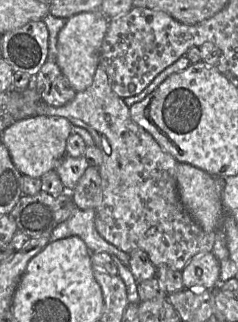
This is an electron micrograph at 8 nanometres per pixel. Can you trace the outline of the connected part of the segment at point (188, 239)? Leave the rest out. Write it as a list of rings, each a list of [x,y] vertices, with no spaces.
[[[98,65],[93,82],[86,90],[76,92],[70,102],[60,107],[40,101],[36,115],[66,118],[72,125],[86,129],[100,149],[101,203],[95,209],[95,227],[107,242],[128,254],[136,249],[143,250],[155,267],[168,266],[176,271],[182,271],[196,255],[213,250],[217,232],[204,231],[180,200],[176,173],[179,162],[132,120],[130,108],[112,91],[101,65]]]

